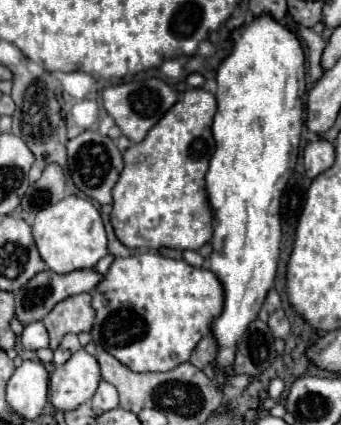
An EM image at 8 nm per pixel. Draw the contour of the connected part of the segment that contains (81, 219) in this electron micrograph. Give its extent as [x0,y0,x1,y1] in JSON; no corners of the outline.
[33,196,107,274]

